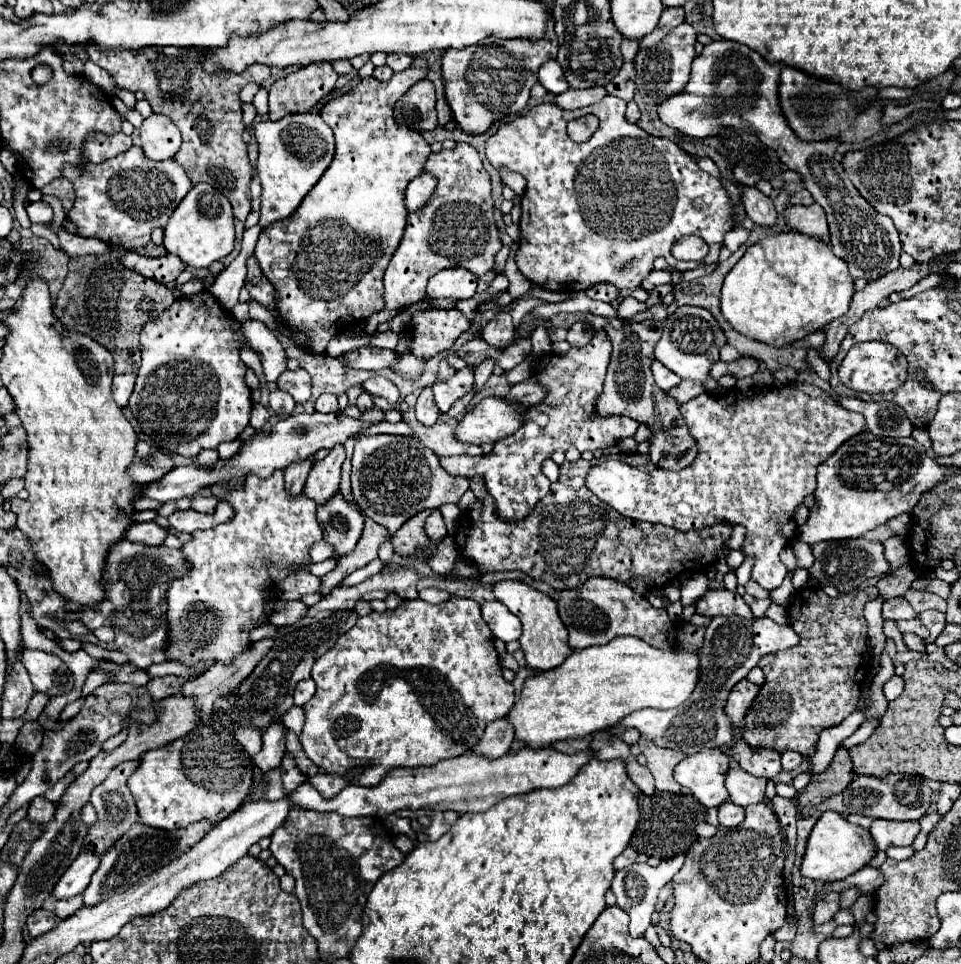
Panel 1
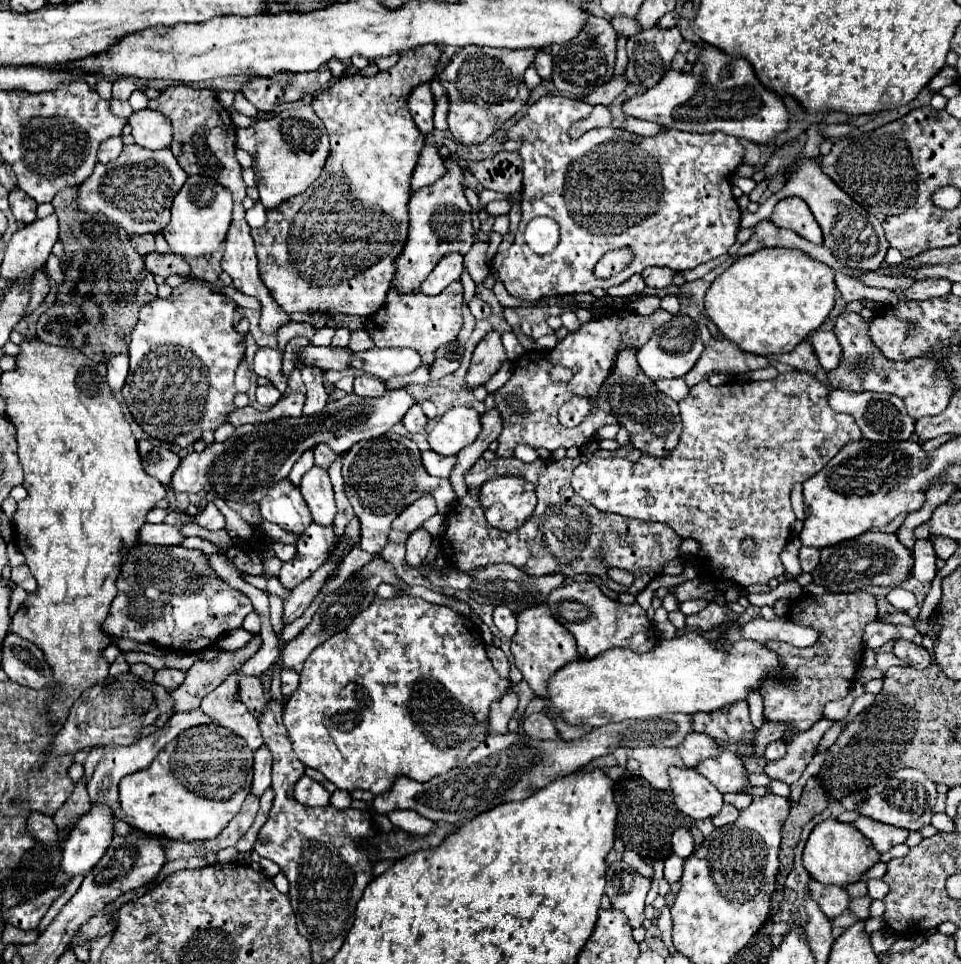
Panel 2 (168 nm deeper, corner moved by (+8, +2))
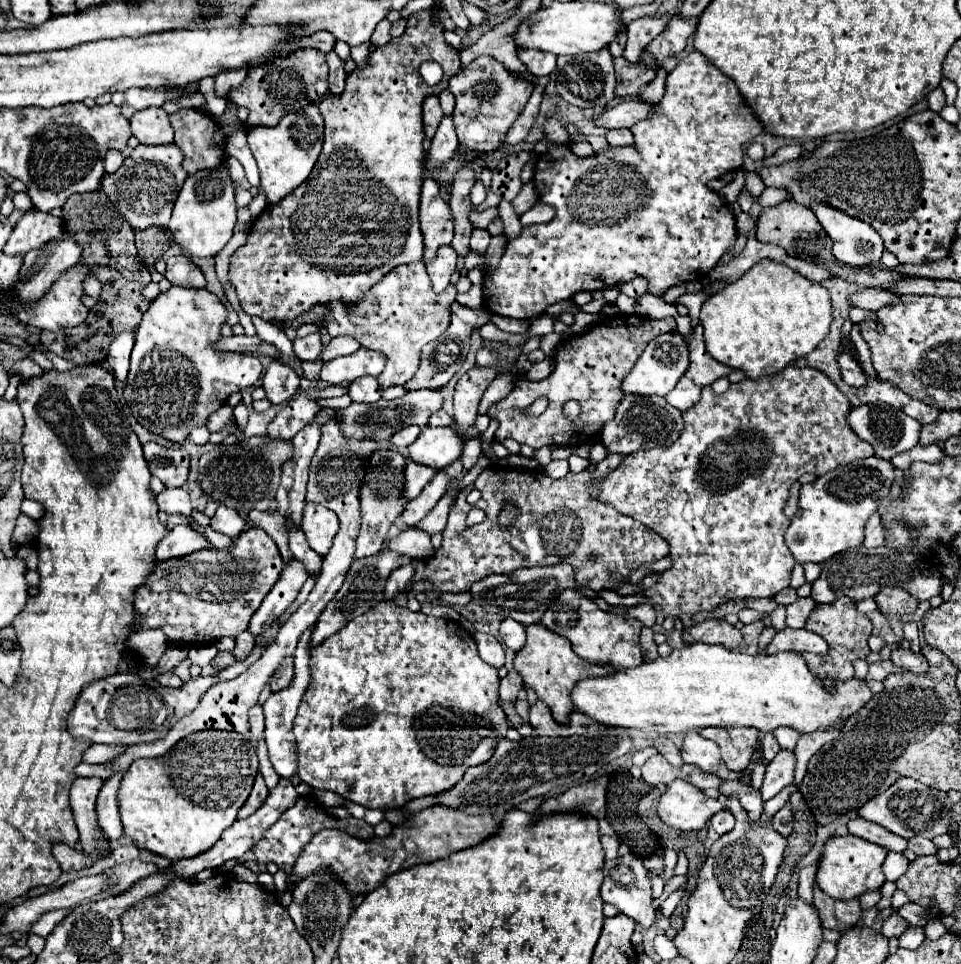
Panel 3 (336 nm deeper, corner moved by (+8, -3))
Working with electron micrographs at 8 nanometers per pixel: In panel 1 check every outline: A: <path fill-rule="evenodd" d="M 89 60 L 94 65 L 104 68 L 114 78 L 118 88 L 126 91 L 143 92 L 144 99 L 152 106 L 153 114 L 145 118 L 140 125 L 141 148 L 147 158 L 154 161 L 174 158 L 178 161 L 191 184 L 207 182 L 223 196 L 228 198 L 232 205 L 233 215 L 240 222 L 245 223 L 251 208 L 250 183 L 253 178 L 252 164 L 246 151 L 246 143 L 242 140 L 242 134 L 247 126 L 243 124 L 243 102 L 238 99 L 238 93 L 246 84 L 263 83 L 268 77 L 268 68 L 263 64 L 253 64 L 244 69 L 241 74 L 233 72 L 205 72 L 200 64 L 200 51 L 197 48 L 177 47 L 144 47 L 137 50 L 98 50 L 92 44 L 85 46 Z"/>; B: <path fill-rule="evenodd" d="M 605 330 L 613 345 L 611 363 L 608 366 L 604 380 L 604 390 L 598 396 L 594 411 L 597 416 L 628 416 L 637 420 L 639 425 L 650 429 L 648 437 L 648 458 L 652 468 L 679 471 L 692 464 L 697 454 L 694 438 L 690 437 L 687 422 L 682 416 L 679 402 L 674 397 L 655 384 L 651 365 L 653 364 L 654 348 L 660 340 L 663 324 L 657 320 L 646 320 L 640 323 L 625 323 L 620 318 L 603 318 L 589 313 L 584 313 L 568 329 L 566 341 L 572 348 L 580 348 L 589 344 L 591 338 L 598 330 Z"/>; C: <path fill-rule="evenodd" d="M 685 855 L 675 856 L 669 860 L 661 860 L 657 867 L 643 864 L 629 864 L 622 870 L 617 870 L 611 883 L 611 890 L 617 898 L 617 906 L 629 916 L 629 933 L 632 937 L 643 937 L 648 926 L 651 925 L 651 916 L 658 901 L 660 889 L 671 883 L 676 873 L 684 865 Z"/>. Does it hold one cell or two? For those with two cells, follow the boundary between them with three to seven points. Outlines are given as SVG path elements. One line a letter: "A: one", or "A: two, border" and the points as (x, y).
A: two, border (153, 114), (165, 115), (180, 132), (180, 145), (173, 157)
B: one
C: one

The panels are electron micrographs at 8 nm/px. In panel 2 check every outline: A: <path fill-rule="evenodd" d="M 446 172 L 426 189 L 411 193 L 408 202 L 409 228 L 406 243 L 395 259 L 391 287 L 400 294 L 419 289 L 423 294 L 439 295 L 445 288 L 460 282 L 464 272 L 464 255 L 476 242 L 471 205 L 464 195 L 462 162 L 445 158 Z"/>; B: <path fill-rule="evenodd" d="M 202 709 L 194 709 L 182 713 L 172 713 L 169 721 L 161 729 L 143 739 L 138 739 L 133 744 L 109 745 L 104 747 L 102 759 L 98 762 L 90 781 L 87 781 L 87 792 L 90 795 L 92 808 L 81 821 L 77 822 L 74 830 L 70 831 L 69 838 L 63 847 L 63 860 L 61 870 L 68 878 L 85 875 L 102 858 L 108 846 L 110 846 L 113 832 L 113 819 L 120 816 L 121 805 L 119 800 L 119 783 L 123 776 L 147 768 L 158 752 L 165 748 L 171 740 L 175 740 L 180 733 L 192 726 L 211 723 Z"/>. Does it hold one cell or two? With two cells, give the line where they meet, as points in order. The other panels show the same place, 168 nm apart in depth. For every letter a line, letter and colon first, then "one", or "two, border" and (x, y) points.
A: two, border (463, 255), (456, 252), (447, 253), (422, 280), (418, 286), (419, 288)
B: two, border (93, 806), (100, 804), (106, 806), (115, 815)

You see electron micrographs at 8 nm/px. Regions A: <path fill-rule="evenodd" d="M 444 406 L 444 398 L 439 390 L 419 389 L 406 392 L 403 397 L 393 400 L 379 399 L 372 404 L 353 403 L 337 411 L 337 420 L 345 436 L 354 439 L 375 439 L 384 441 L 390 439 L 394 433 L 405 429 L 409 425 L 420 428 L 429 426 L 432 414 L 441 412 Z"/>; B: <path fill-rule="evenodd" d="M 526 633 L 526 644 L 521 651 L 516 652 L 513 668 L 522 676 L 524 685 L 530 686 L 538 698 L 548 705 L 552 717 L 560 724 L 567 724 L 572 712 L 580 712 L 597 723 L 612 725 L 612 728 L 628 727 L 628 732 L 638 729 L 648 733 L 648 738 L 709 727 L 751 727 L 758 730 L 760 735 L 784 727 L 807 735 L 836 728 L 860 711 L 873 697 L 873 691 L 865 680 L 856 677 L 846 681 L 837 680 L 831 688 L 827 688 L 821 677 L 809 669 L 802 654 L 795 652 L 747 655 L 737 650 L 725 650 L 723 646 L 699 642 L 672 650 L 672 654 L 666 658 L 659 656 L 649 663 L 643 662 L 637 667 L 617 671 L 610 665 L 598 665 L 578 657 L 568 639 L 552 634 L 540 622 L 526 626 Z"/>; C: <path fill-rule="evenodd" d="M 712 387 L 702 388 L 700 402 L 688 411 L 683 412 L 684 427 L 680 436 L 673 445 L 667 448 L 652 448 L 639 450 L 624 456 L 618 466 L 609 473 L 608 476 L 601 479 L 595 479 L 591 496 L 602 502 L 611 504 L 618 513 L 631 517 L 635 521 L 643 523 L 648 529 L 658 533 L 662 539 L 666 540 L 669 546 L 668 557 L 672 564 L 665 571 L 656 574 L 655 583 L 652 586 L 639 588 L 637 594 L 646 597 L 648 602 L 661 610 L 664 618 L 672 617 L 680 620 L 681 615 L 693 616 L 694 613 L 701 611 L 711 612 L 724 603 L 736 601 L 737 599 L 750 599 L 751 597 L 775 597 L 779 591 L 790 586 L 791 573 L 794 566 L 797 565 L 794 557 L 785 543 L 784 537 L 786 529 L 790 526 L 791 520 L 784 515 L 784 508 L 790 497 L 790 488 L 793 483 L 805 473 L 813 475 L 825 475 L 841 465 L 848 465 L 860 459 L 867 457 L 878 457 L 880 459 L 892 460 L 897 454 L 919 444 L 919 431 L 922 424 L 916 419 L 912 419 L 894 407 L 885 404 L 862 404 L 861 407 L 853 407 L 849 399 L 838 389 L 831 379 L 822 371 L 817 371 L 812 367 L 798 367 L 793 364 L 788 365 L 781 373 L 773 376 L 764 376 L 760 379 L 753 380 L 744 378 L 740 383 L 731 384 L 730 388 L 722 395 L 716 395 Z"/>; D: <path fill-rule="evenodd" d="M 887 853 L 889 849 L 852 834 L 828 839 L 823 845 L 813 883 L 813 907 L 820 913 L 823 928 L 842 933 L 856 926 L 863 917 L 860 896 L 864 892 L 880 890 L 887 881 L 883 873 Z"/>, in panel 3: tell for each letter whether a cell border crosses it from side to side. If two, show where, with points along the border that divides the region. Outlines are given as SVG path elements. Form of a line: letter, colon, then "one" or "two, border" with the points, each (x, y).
A: one
B: two, border (617, 671), (579, 681), (570, 693), (575, 711)
C: two, border (853, 407), (847, 415), (847, 420), (851, 428), (871, 446), (875, 455)
D: two, border (815, 882), (833, 898), (840, 900), (858, 898)

